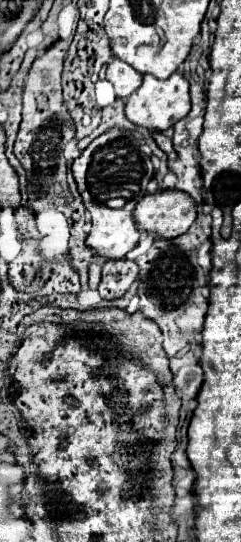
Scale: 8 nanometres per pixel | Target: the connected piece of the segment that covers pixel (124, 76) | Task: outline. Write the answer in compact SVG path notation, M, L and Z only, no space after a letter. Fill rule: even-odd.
M112 60L106 68L106 80L114 84L116 98L126 100L134 90L142 86L142 76L122 60Z

